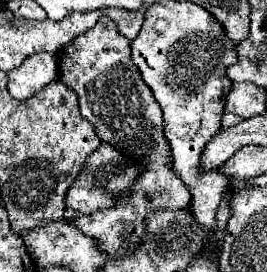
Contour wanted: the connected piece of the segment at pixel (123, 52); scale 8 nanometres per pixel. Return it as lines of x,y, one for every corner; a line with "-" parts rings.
100,18
92,30
88,30
86,34
76,36
70,44
66,44
64,48
60,48
56,52
58,80
62,80
68,88
72,88
76,92
80,114
94,126
100,142
110,144
112,148
116,148
124,156
128,156
134,162
138,162
138,166
142,166
142,172
132,182
130,190
124,196
114,196
114,206
110,206
110,208
106,208
102,212
88,214
88,216
76,214
76,226
84,234
88,234
94,240
98,240
102,250
106,250
112,256
130,254
140,244
140,236
144,234
142,222
144,222
144,216
148,212
158,210
158,208
182,208
182,206
188,206
188,202
192,198
188,186
174,172
170,142
164,136
164,118
162,118
160,104
156,102
156,98
154,98
152,90
148,88
148,84
142,80
140,70
132,62
130,54
132,54
130,52
130,40
124,38
118,32
116,24
110,18

